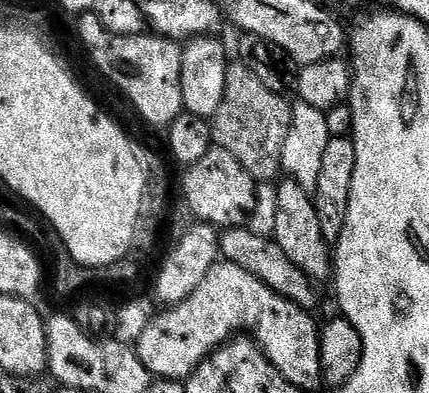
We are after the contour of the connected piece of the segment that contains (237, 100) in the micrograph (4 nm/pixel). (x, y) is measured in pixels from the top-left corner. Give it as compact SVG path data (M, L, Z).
M243 61L227 65L224 101L211 121L211 141L218 148L232 154L256 182L270 182L281 171L285 138L292 126L292 106L277 91L266 88Z

